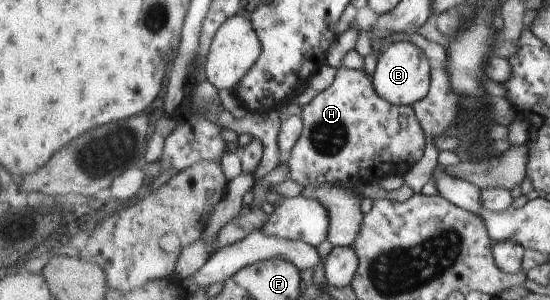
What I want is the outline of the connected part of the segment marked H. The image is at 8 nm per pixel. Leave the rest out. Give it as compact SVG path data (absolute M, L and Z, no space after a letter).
M341 66L334 81L303 107L304 129L288 157L291 180L303 188L325 183L378 182L386 174L407 172L417 164L426 151L426 133L416 110L398 107L385 100L374 89L372 77L364 69Z

